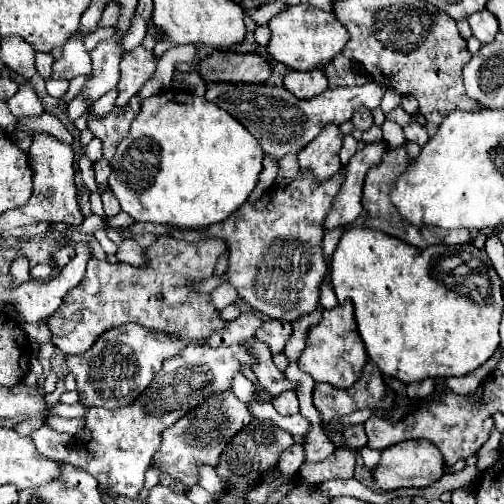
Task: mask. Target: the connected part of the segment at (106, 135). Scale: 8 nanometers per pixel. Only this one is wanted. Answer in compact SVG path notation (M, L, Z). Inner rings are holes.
M132 96L128 106L124 108L114 106L106 116L96 116L96 114L88 116L88 130L102 140L104 158L108 162L114 158L120 140L128 134L128 128L136 118L138 110L140 110L140 96Z

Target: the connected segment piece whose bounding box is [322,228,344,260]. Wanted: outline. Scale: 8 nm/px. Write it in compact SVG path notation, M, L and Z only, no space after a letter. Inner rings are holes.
M336 228L336 232L328 232L322 240L322 252L324 252L324 260L330 260L330 256L336 250L336 244L340 240L340 234L344 232L344 228Z

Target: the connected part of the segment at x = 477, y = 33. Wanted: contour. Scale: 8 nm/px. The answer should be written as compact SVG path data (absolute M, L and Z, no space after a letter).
M480 10L480 12L472 14L468 18L468 22L470 22L474 38L478 38L482 44L490 44L496 38L498 24L496 24L496 18L488 10Z

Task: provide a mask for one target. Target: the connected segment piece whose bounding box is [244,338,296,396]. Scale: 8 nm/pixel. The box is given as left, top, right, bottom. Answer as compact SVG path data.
M250 338L244 342L248 346L248 352L252 358L256 358L256 364L252 366L254 376L258 378L258 382L262 384L262 388L272 394L278 396L280 392L286 390L296 390L296 384L292 384L290 380L286 380L284 372L280 372L274 362L272 362L272 354L270 348L264 342L258 342L256 338Z

